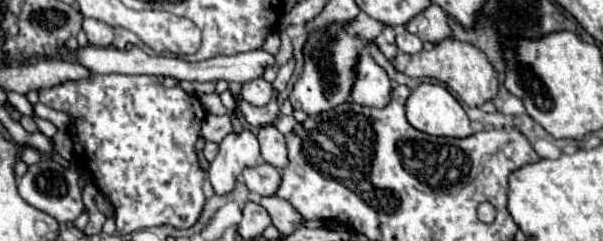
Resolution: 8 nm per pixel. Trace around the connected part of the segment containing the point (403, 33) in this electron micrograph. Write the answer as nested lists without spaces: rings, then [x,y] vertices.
[[[396,27],[396,45],[402,53],[416,53],[422,49],[422,41],[416,35],[408,33],[404,27]]]

